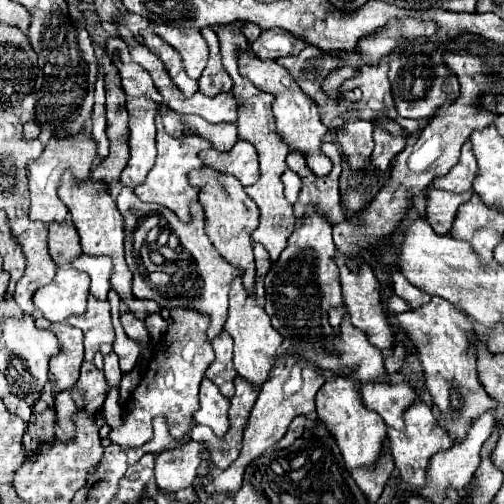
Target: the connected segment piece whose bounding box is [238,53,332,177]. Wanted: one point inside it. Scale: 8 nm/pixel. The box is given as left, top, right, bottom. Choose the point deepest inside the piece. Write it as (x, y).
(298, 120)

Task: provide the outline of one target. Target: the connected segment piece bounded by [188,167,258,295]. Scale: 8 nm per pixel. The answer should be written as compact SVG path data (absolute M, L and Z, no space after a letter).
M202 167L196 171L190 171L188 175L190 185L198 187L198 197L200 197L200 205L204 207L206 213L206 233L212 241L212 245L232 263L238 265L244 273L242 273L242 281L246 291L252 295L254 293L254 255L252 255L252 231L258 225L258 207L254 205L254 201L244 193L244 187L240 185L240 181L236 181L236 177L218 173L216 169L210 167Z

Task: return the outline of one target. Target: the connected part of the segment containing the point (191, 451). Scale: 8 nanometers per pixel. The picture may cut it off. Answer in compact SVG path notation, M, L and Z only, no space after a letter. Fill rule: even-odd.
M188 441L174 449L166 449L166 453L158 453L156 483L168 491L190 487L196 479L196 469L200 467L200 449L202 445L196 441Z

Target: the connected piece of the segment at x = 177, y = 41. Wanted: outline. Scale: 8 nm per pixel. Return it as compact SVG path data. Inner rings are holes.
M156 25L154 31L182 55L188 77L200 79L208 61L208 45L204 37L200 35L200 31L198 29L174 29L168 25Z

